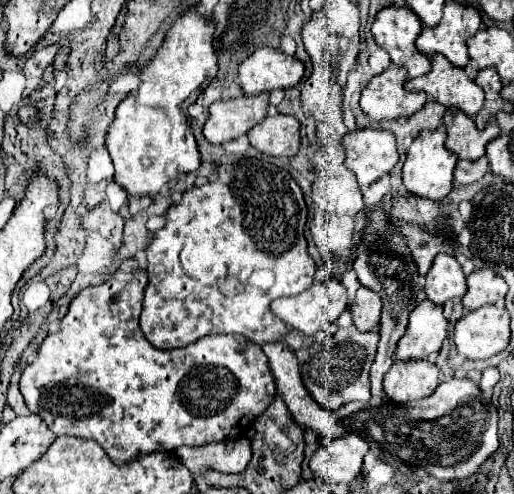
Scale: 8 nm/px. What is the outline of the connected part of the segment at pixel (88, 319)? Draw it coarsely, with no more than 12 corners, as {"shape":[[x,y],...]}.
{"shape":[[147,272],[77,294],[19,390],[113,464],[241,436],[271,404],[241,334],[157,350]]}

